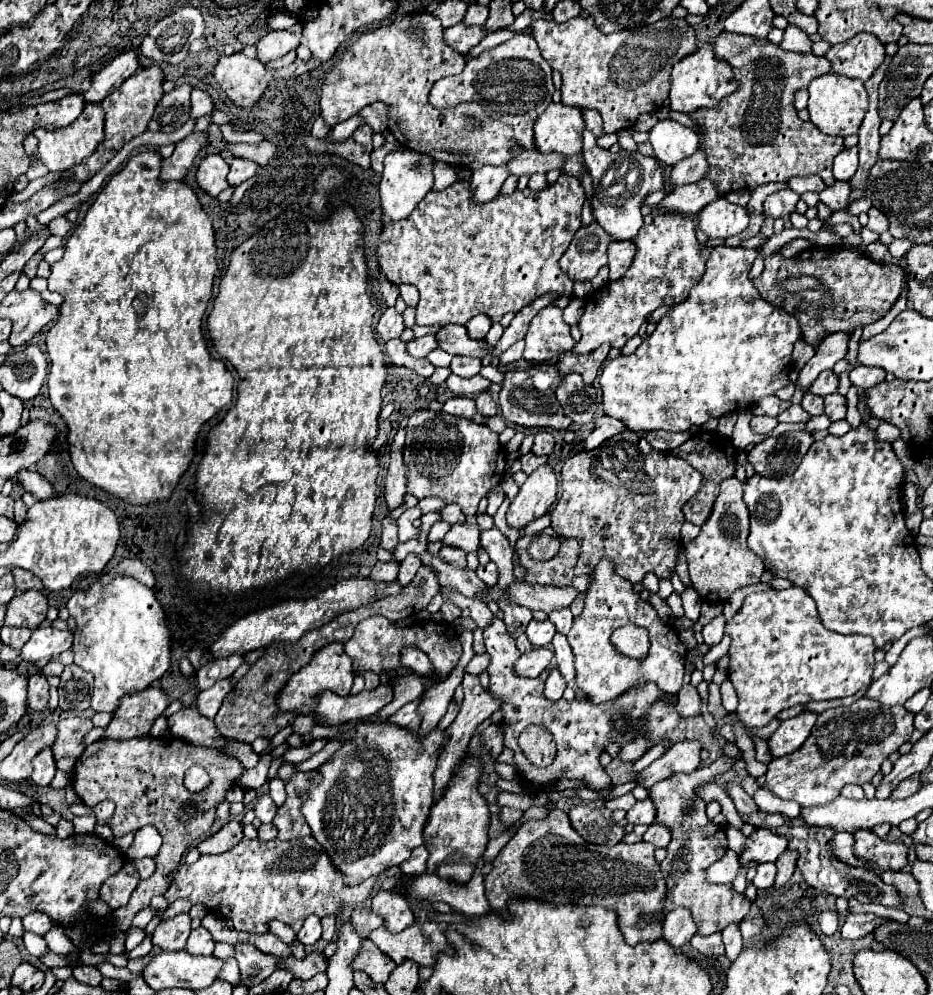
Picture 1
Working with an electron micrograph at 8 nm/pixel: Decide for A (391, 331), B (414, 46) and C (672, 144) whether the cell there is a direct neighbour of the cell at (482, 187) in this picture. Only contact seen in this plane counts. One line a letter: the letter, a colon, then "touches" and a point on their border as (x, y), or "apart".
A: apart
B: touches (488, 164)
C: apart

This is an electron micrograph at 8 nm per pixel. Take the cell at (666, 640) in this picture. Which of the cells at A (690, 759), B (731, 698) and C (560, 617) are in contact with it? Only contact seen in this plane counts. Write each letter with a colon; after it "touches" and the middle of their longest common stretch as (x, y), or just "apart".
A: apart
B: apart
C: touches (570, 627)

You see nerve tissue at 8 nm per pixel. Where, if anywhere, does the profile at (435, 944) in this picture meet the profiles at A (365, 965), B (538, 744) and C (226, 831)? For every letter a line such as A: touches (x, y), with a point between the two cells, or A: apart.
A: touches (381, 951)
B: apart
C: apart

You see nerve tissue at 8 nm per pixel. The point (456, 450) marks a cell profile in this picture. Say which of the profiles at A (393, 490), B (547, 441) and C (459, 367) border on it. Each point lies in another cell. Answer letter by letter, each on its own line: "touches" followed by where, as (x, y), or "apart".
A: touches (403, 460)
B: apart
C: apart

